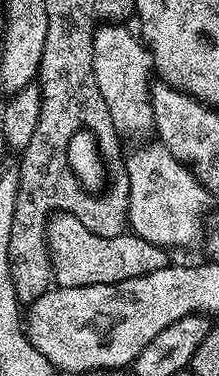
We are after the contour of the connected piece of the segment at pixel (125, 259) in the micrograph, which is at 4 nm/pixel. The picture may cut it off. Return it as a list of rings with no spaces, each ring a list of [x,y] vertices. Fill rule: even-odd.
[[[66,211],[56,212],[45,224],[45,245],[49,249],[49,260],[53,266],[53,278],[59,287],[86,287],[87,285],[103,285],[104,283],[122,283],[135,277],[143,277],[147,273],[155,273],[155,269],[170,266],[170,252],[151,241],[143,241],[143,237],[126,233],[115,237],[99,237]]]

